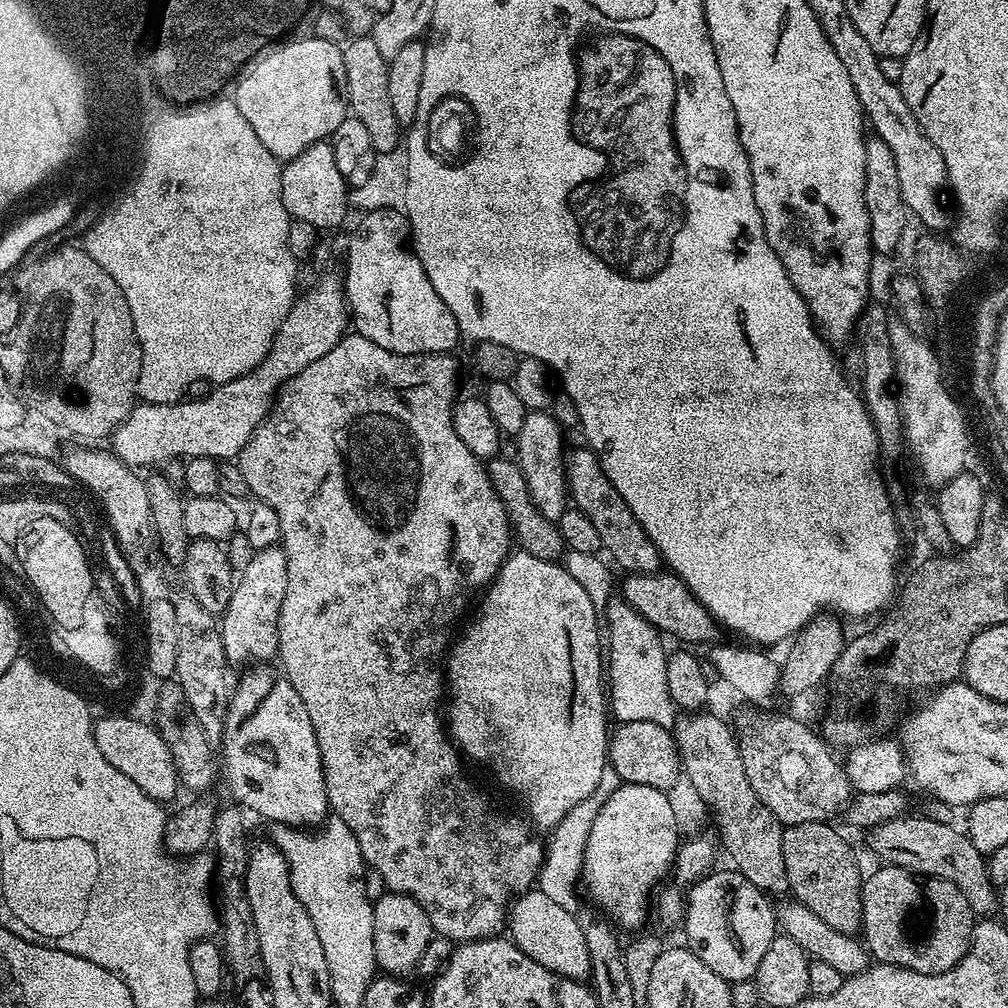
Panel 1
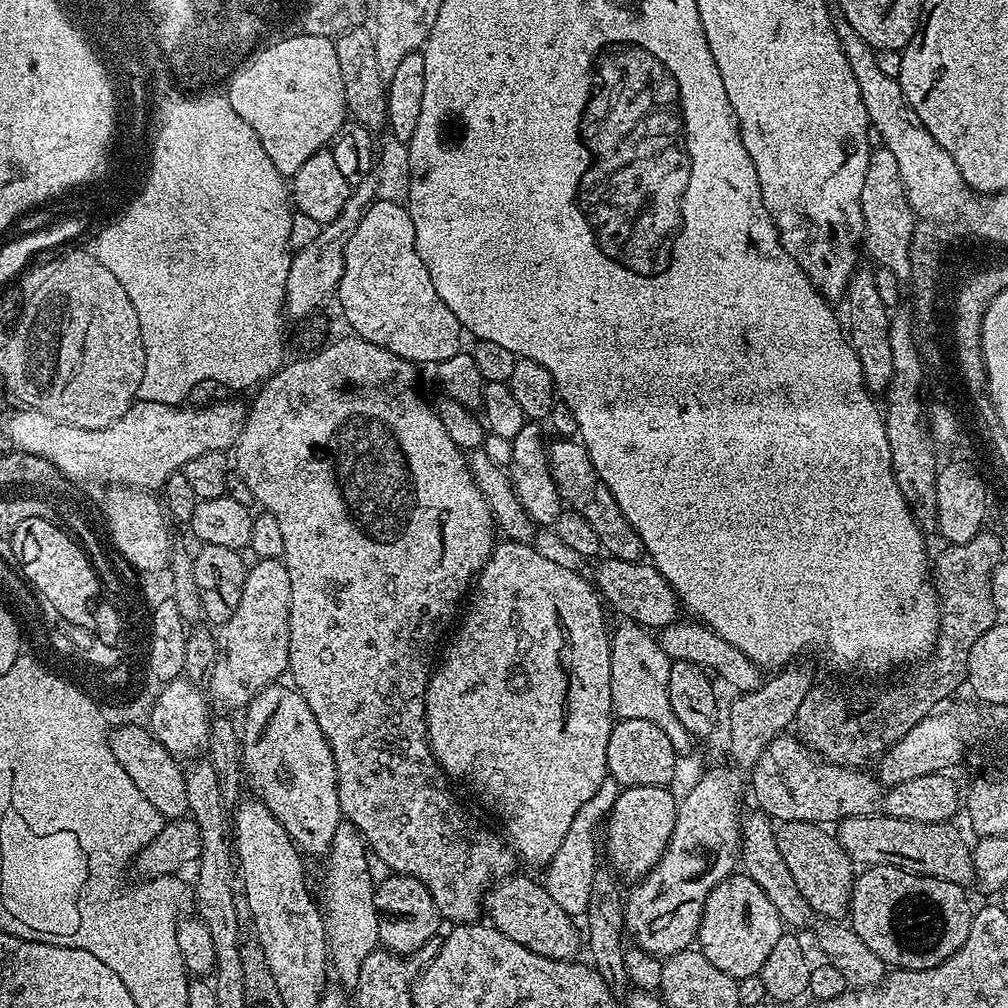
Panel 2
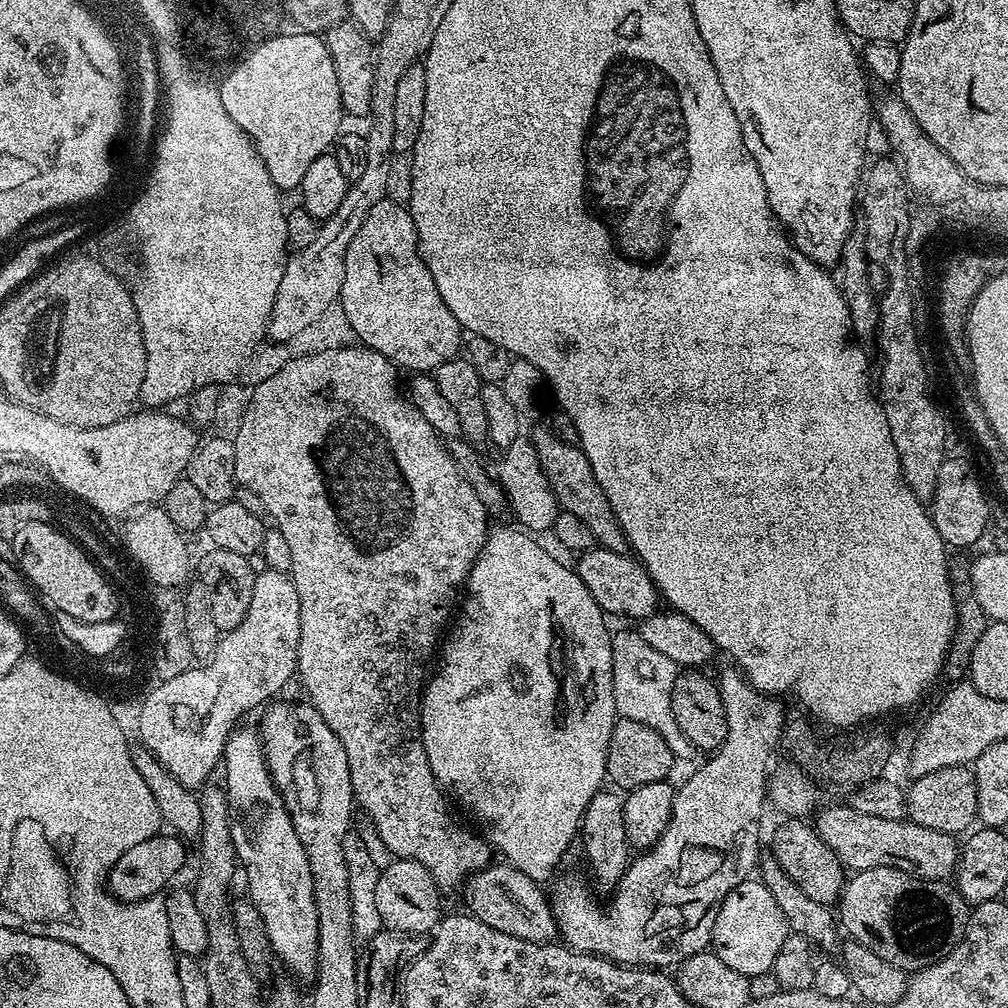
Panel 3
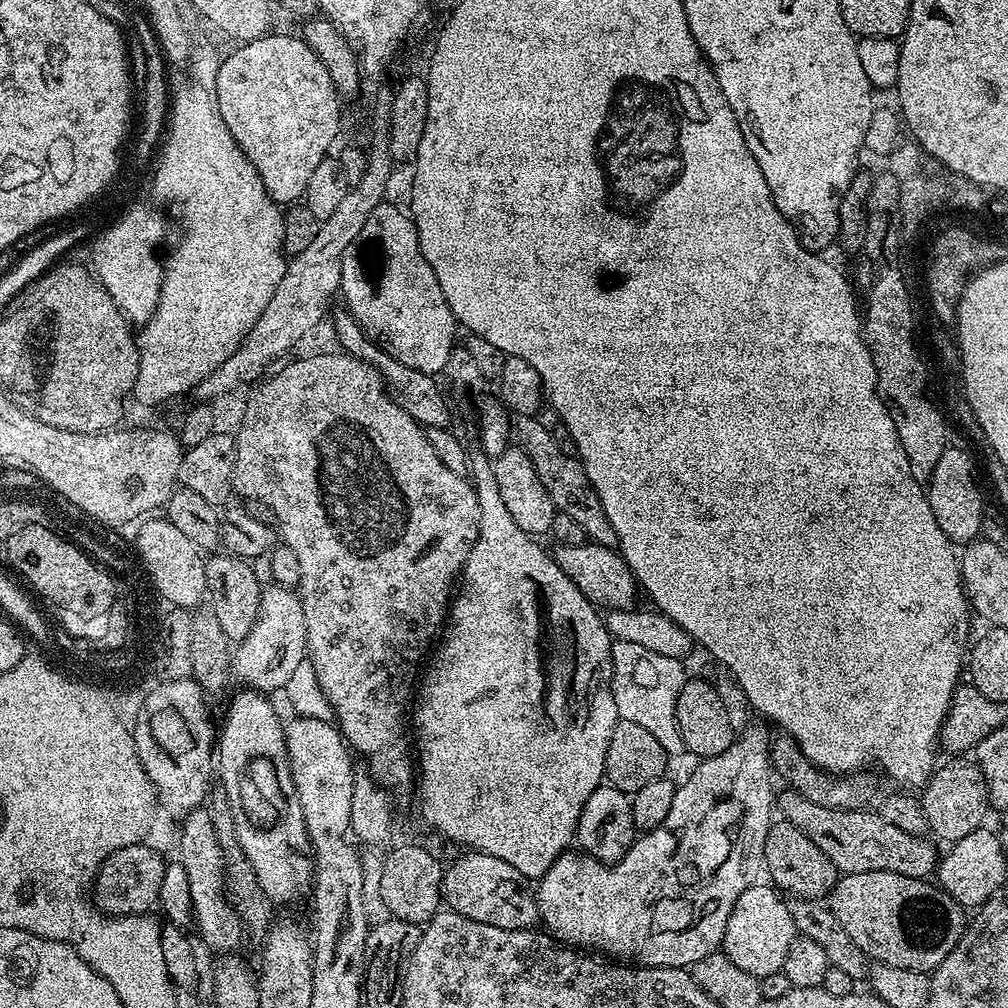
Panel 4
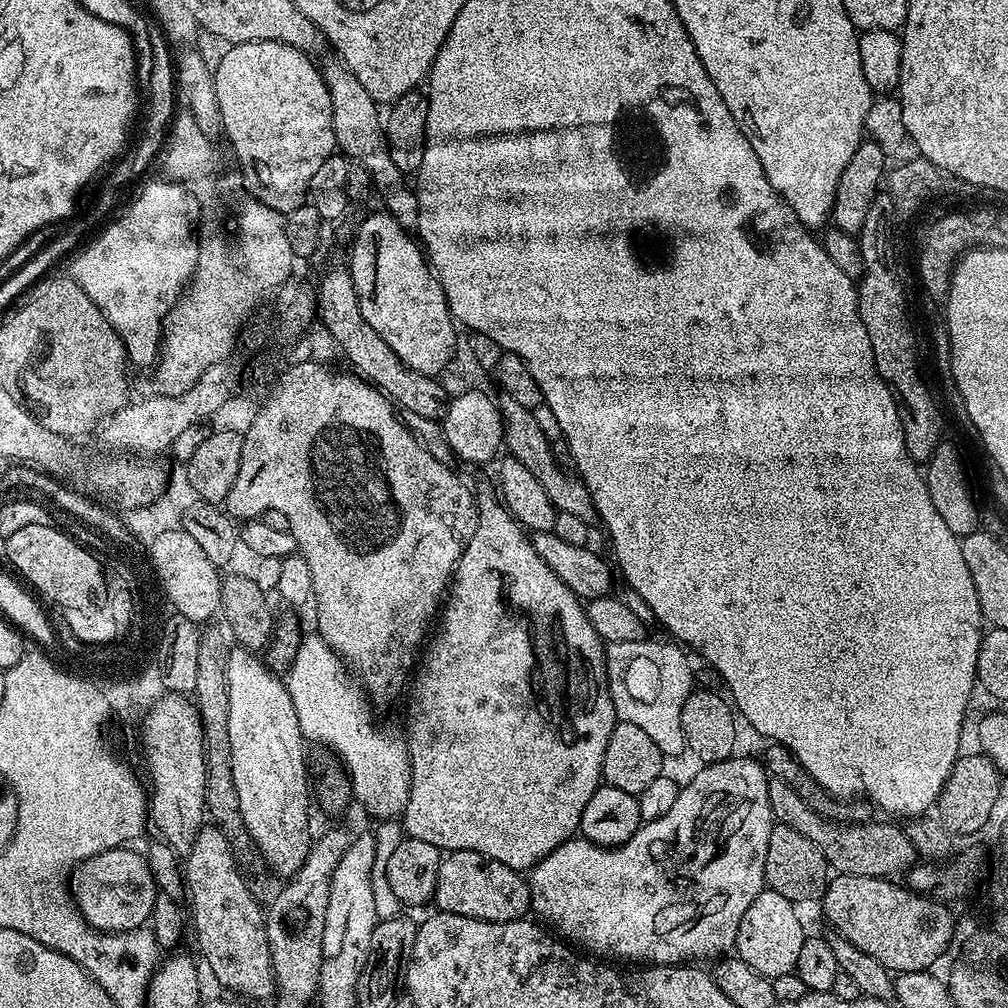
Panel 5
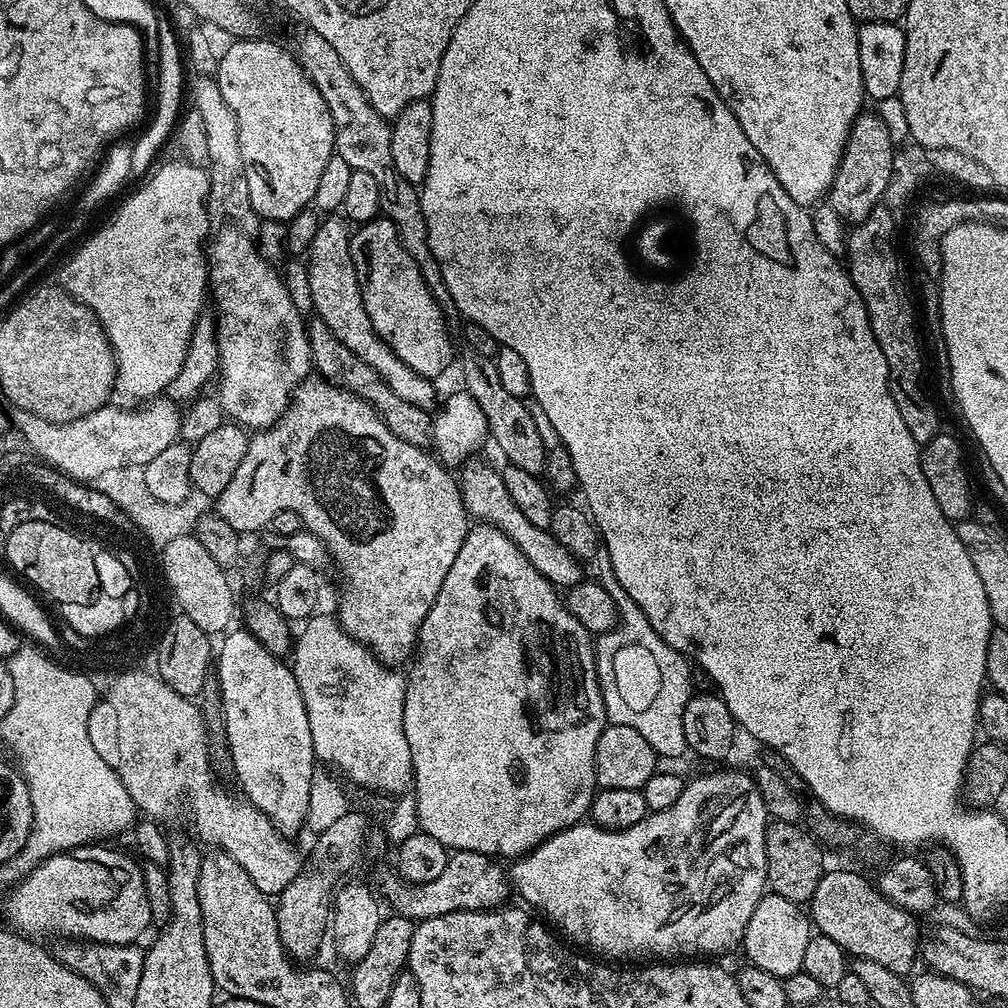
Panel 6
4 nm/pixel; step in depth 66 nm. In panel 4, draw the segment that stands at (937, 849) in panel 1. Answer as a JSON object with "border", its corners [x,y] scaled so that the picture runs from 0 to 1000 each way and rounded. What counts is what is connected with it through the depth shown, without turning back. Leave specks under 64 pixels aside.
{"border":[[[779,781],[779,786],[772,790],[772,806],[777,816],[787,817],[829,861],[830,866],[842,869],[867,863],[879,863],[887,867],[899,867],[912,873],[924,870],[930,864],[931,846],[924,837],[926,834],[920,828],[908,829],[899,827],[899,823],[891,823],[887,815],[879,815],[868,805],[850,804],[848,802],[824,802],[812,800],[785,781]]]}

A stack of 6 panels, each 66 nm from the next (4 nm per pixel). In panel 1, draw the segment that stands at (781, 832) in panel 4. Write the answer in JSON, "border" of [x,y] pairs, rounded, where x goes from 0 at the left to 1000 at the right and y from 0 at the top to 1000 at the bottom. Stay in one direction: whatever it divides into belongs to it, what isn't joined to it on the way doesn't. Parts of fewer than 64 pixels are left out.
{"border":[[[809,813],[808,815],[792,815],[778,821],[776,827],[776,851],[780,851],[780,871],[785,888],[808,907],[812,907],[819,918],[827,923],[849,927],[855,921],[855,864],[845,841],[825,822],[824,816]]]}

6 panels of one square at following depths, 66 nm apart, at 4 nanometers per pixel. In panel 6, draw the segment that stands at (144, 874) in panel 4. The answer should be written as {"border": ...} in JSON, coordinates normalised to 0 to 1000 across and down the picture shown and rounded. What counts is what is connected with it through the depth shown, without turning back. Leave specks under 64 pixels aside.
{"border":[[[103,839],[70,841],[57,849],[47,849],[31,862],[7,886],[4,905],[17,926],[29,931],[41,931],[57,925],[60,931],[82,931],[92,937],[135,937],[138,929],[151,917],[149,895],[139,866],[140,858],[127,849]]]}

